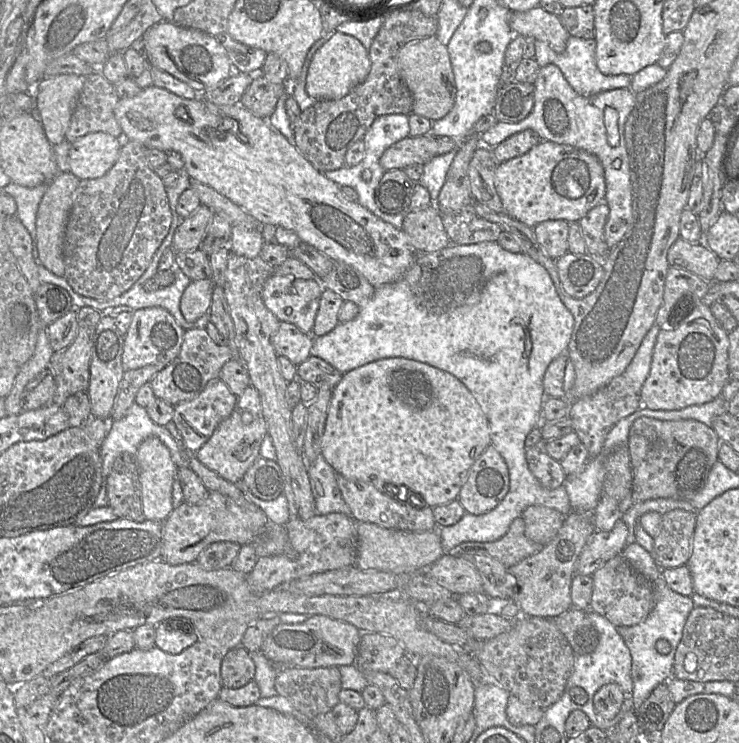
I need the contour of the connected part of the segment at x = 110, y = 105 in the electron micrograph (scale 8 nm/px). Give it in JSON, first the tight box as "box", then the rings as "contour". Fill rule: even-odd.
{"box":[65,71,122,143],"contour":[[[100,71],[86,76],[65,139],[72,143],[94,132],[105,132],[117,138],[122,133],[114,114],[119,100],[114,85]]]}

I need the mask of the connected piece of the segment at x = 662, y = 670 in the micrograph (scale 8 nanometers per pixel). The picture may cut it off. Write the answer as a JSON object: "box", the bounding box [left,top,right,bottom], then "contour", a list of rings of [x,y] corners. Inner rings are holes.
{"box":[616,570,694,710],"contour":[[[661,570],[661,575],[653,581],[654,605],[647,618],[640,624],[635,626],[616,627],[617,632],[623,638],[625,644],[629,648],[632,657],[631,676],[633,680],[633,706],[634,710],[638,710],[643,702],[650,696],[652,691],[661,683],[668,681],[673,677],[673,665],[677,647],[682,639],[683,629],[687,618],[694,607],[691,596],[684,596],[674,592],[666,583]],[[658,640],[666,640],[670,644],[670,652],[668,654],[660,654],[655,647]]]}

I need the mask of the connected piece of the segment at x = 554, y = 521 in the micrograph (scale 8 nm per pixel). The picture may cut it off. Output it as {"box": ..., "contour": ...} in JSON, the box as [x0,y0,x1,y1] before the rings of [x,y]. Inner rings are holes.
{"box":[521,506,565,546],"contour":[[[528,506],[521,514],[525,523],[525,536],[544,546],[557,535],[565,516],[545,506]]]}

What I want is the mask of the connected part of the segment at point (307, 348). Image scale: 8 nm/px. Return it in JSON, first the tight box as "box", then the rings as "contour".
{"box":[271,321,314,367],"contour":[[[280,321],[271,342],[277,356],[285,356],[298,367],[311,356],[314,337],[292,323]]]}

